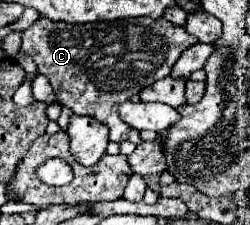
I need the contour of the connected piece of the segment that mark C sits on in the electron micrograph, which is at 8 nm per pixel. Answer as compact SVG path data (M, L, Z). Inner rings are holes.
M40 17L22 33L22 51L34 59L38 71L50 81L60 105L104 123L114 143L128 139L128 127L122 123L118 107L144 87L168 77L180 53L194 43L196 41L176 41L176 25L162 17L86 25L54 23Z

